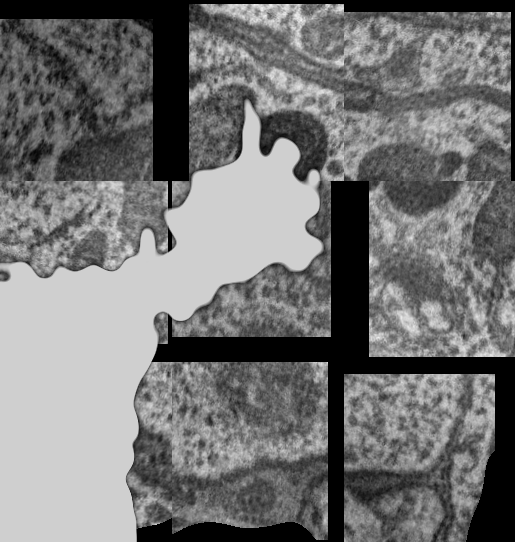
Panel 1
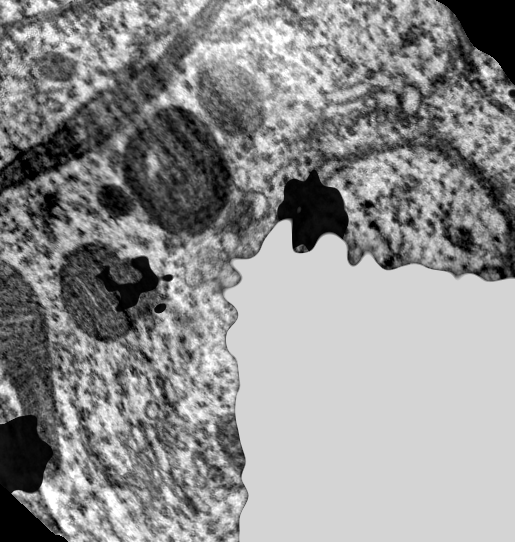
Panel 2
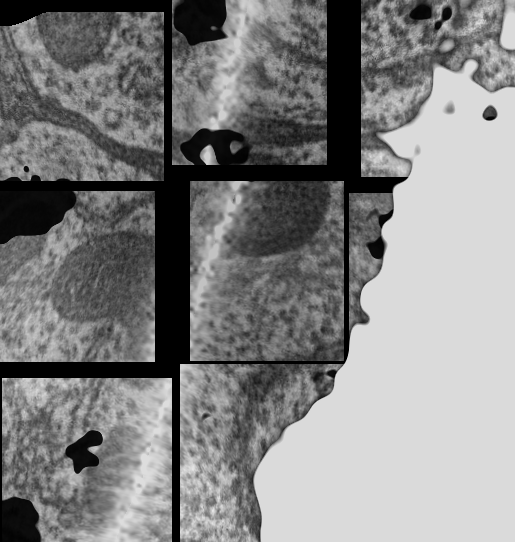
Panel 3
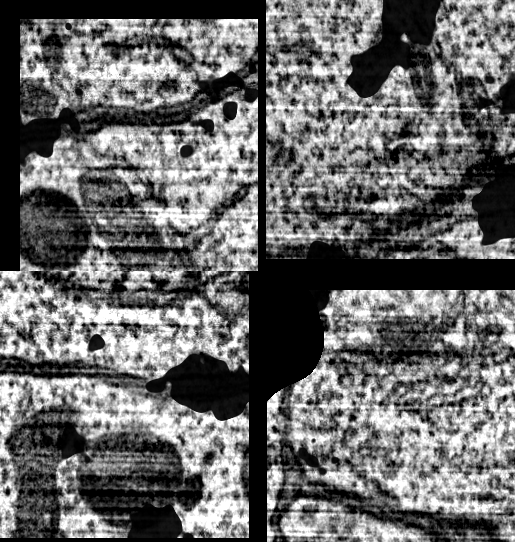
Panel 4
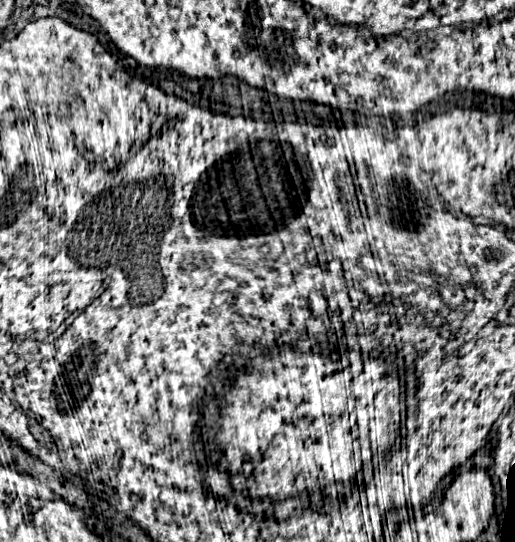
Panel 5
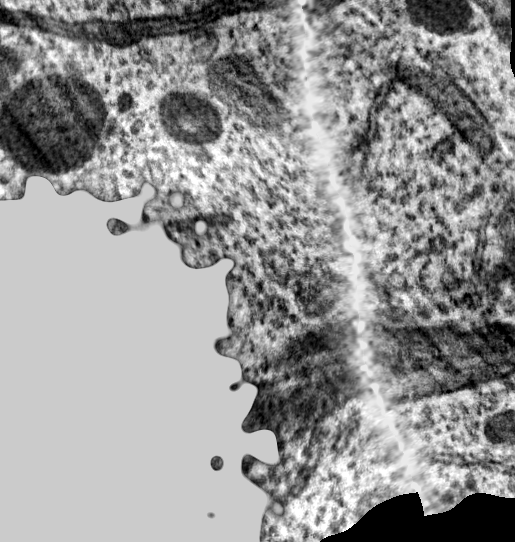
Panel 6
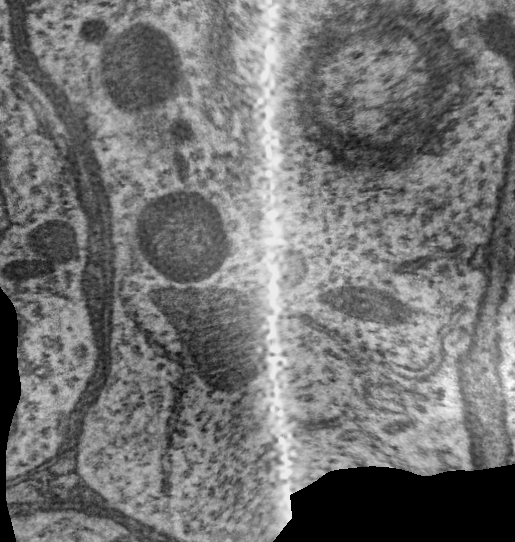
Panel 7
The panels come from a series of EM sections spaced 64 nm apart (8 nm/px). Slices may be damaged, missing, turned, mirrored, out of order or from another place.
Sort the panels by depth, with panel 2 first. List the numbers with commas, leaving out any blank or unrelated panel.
2, 3, 5, 7, 1, 4, 6

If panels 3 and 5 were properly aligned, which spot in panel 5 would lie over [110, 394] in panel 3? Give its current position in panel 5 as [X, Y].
[86, 326]

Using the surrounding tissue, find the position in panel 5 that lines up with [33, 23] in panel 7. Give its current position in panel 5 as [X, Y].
[483, 117]

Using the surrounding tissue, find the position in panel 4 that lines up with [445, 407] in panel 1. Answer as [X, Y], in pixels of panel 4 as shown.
[299, 417]

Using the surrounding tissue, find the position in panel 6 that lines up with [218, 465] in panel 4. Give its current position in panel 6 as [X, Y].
[133, 109]

